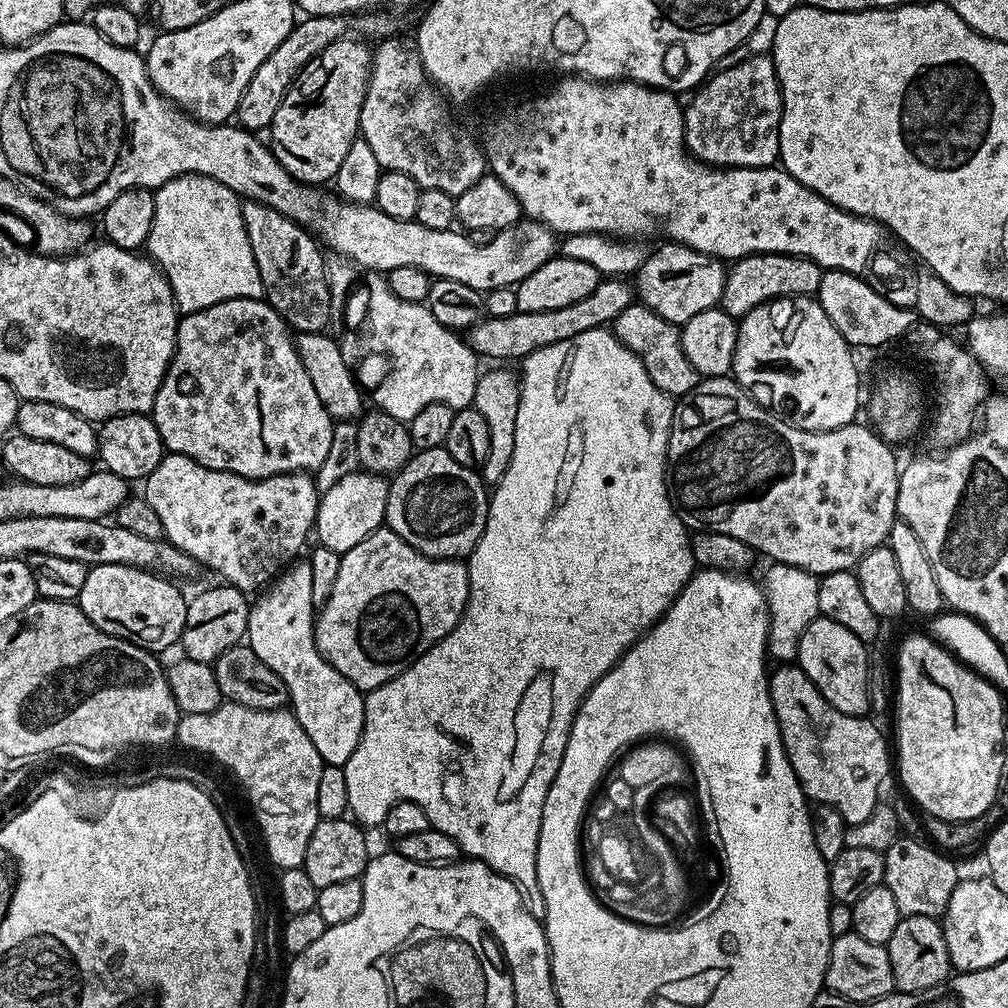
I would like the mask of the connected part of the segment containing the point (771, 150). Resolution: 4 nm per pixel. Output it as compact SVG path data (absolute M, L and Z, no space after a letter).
M749 55L742 62L721 67L695 89L694 95L684 108L684 144L697 160L718 168L771 168L777 163L784 98L771 55Z

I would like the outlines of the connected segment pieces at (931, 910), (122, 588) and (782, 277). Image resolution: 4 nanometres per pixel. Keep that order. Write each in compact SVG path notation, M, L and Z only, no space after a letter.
M897 838L883 852L884 884L890 890L890 894L894 894L894 902L898 902L901 916L943 917L950 902L950 894L954 894L956 885L962 879L961 873L956 873L956 864L952 861L955 859L949 858L923 839L904 839Z
M94 564L86 574L86 583L82 585L78 603L86 618L90 618L90 622L94 622L98 630L114 638L129 640L150 653L161 654L160 652L166 651L172 643L175 645L179 641L186 626L188 600L171 583L175 584L171 579L147 568L135 568L125 564Z
M759 252L753 256L744 256L728 268L726 286L719 307L723 308L726 314L742 318L750 314L750 310L783 296L815 297L820 291L823 277L824 272L820 265L805 256L791 256L777 252Z

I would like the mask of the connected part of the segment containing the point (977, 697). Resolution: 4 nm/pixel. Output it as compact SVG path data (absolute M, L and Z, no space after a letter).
M928 634L908 636L901 642L896 664L894 660L894 712L896 708L896 720L900 723L900 780L904 783L905 790L925 808L928 816L937 816L943 820L969 820L978 818L978 814L982 814L990 805L997 803L1000 779L1004 776L1004 756L1000 753L1000 747L1004 744L1003 699L1005 697L996 685L973 672Z

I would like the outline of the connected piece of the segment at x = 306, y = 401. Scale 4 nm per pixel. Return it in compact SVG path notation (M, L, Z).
M234 298L226 302L218 302L206 310L190 312L179 317L176 326L176 349L172 355L170 366L162 378L162 386L158 386L158 394L154 398L154 406L150 413L154 426L158 426L158 434L162 438L168 452L177 452L186 458L194 458L202 466L210 470L222 470L230 474L238 474L247 480L265 480L271 476L281 476L287 472L315 473L329 453L332 428L332 415L322 406L318 394L314 391L314 382L310 374L306 374L306 366L302 366L302 358L296 349L293 329L280 315L272 309L267 299L251 300L250 298Z

